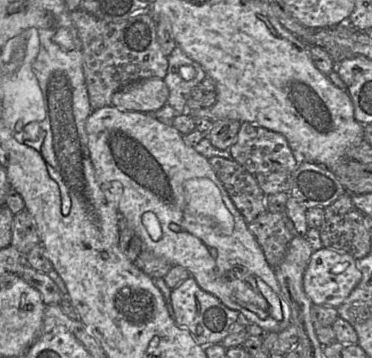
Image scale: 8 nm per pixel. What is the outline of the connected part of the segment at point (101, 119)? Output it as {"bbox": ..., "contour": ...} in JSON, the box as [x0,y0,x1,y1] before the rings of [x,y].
{"bbox":[85,105,292,332],"contour":[[[112,105],[94,110],[86,121],[85,130],[88,136],[88,149],[95,170],[96,180],[100,186],[112,182],[117,182],[121,185],[122,194],[118,212],[140,238],[144,251],[150,251],[155,256],[165,259],[172,266],[179,265],[186,268],[202,290],[216,296],[228,308],[242,313],[250,323],[257,324],[266,332],[280,332],[292,324],[290,306],[282,294],[275,270],[267,263],[264,252],[254,235],[249,231],[244,217],[233,204],[209,160],[199,154],[194,147],[186,145],[183,141],[183,135],[179,131],[172,125],[161,123],[152,114],[125,111]]]}

